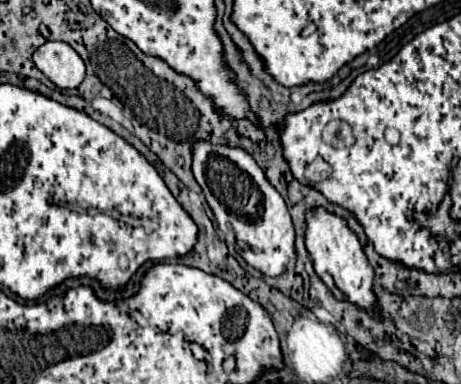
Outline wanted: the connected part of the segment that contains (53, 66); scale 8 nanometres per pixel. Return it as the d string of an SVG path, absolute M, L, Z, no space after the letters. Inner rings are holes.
M45 42L35 50L33 62L57 88L77 88L85 78L81 56L65 42Z

